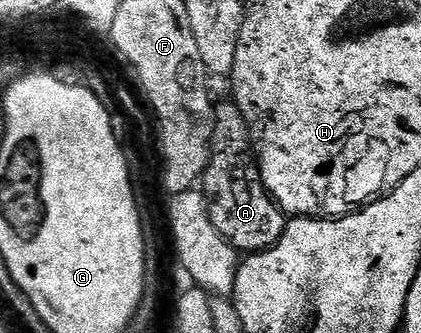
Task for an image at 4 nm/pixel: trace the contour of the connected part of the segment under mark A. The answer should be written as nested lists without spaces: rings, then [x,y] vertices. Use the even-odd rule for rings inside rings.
[[[218,101],[213,108],[213,140],[209,165],[203,175],[203,193],[209,205],[211,224],[215,224],[219,236],[230,242],[234,250],[246,255],[272,250],[287,225],[285,211],[274,202],[263,184],[253,149],[249,126],[236,102]]]

